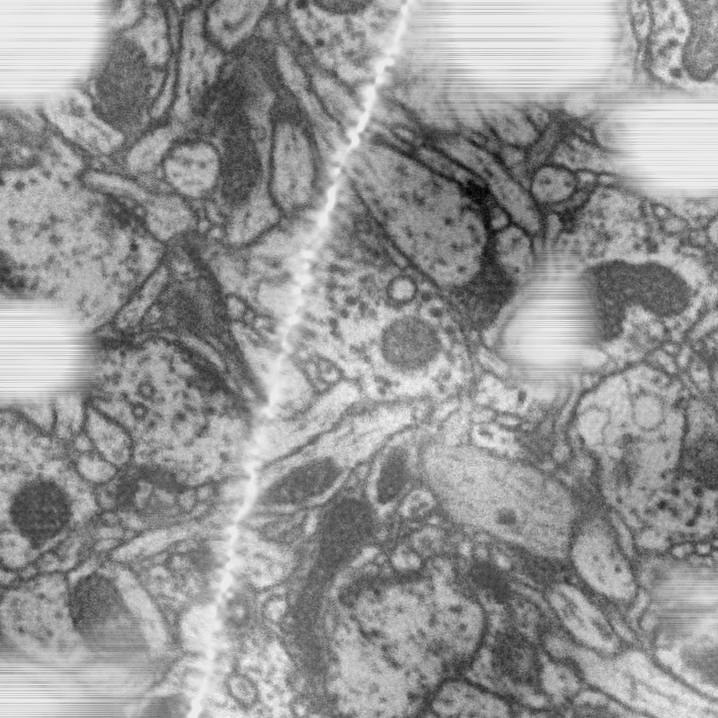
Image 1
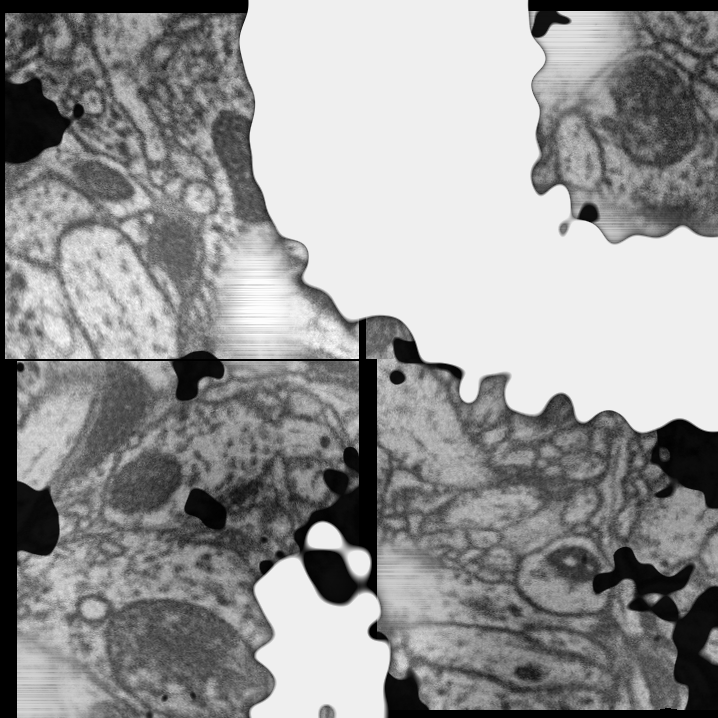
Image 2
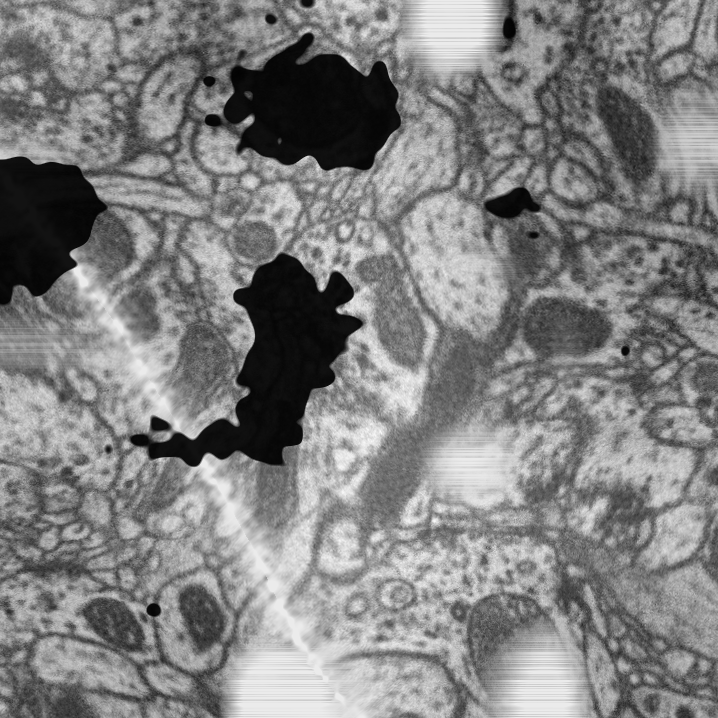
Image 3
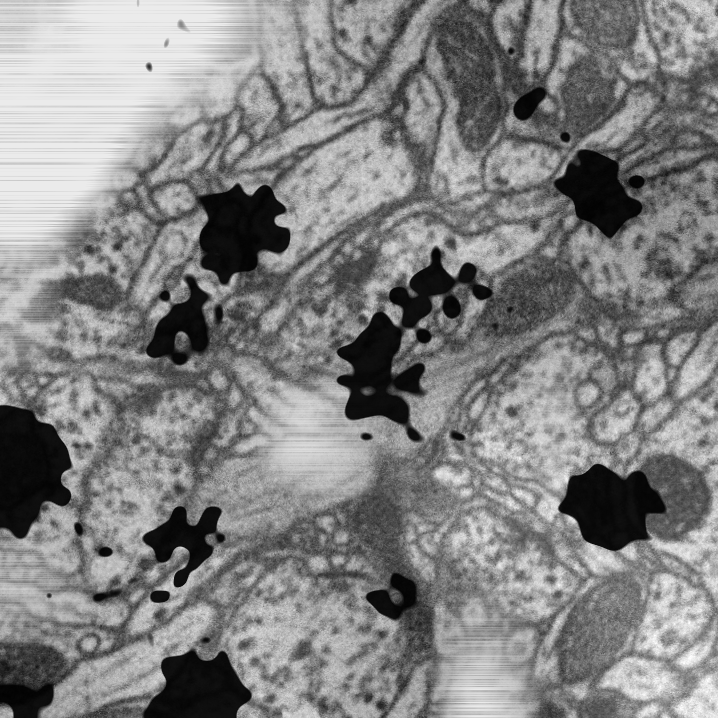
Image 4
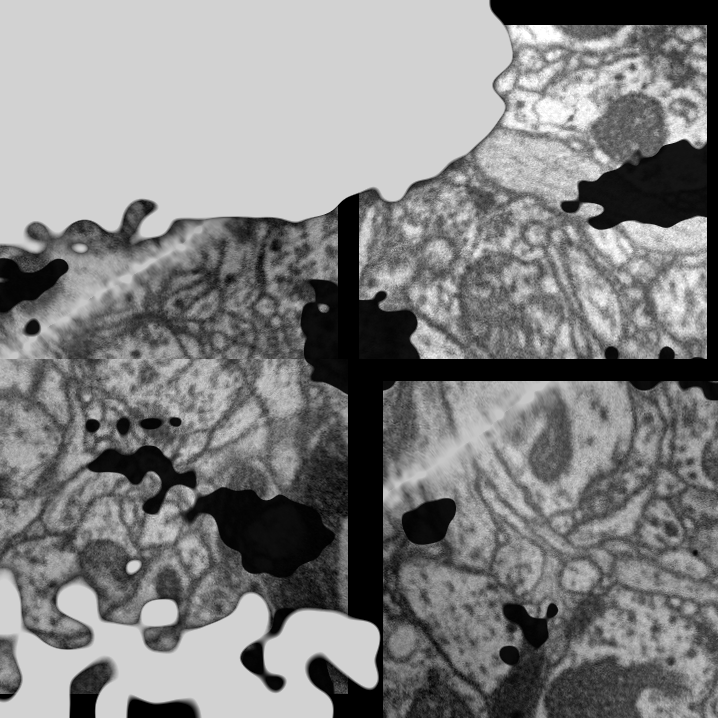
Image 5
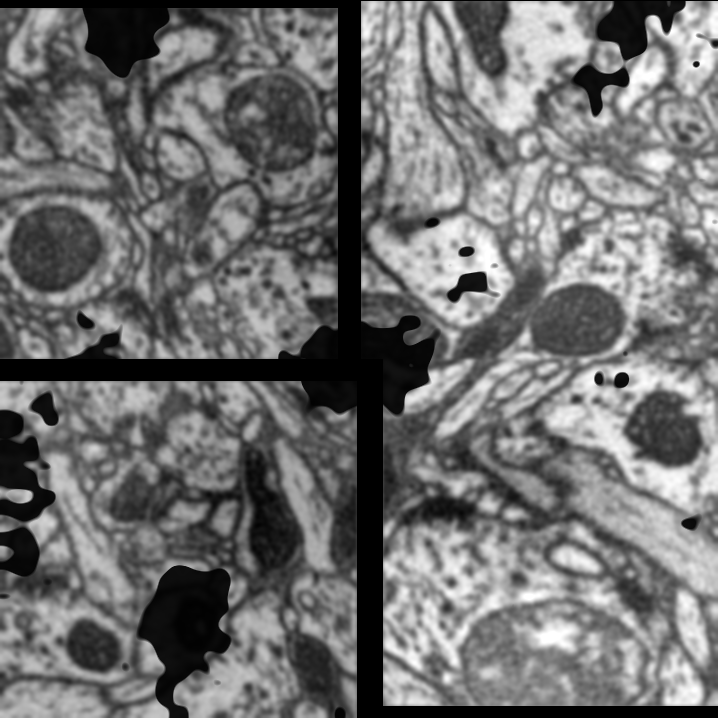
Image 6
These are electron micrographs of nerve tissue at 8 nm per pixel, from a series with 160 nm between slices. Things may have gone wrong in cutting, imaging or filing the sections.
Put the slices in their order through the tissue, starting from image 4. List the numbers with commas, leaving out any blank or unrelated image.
4, 1, 5, 6, 3, 2

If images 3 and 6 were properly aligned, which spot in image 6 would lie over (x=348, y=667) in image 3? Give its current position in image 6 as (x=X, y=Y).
(x=339, y=675)

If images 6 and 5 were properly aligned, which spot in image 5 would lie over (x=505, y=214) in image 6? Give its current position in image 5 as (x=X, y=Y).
(x=525, y=587)

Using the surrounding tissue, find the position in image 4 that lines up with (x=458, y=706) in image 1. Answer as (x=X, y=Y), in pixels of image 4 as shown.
(x=262, y=714)

